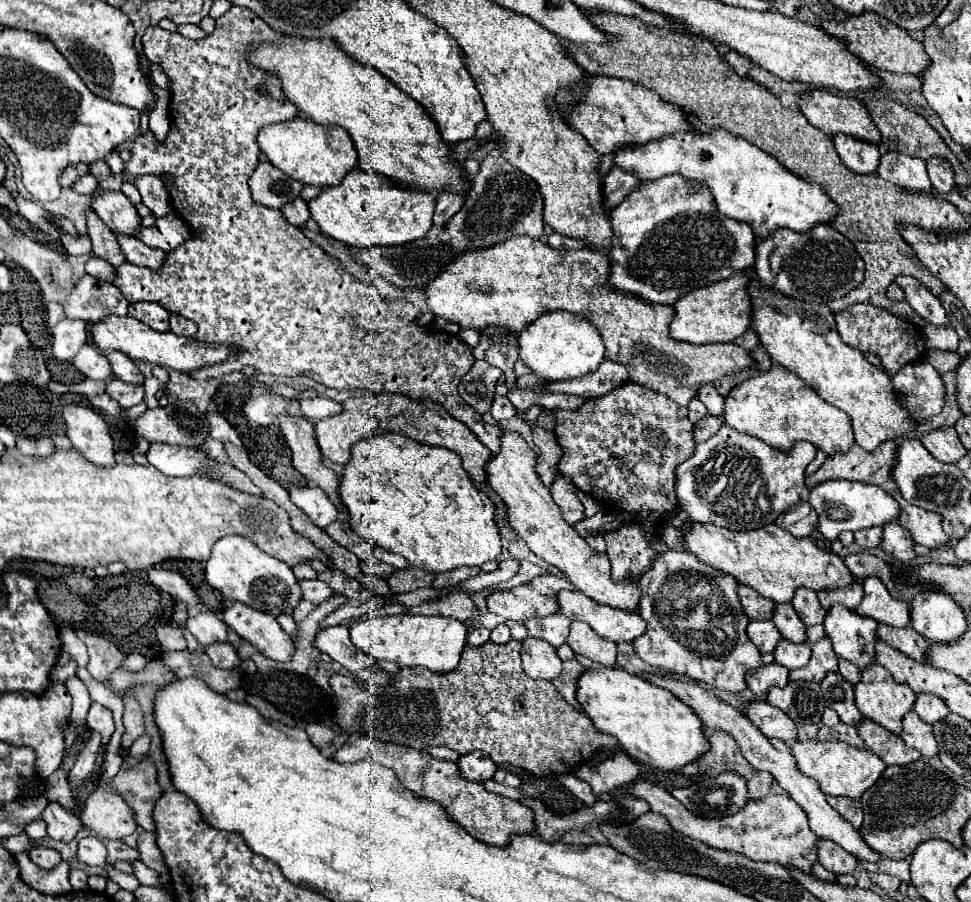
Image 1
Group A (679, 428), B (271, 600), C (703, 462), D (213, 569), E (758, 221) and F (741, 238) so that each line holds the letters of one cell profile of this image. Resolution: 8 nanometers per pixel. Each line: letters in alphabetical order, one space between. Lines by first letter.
A
B D
C
E
F

